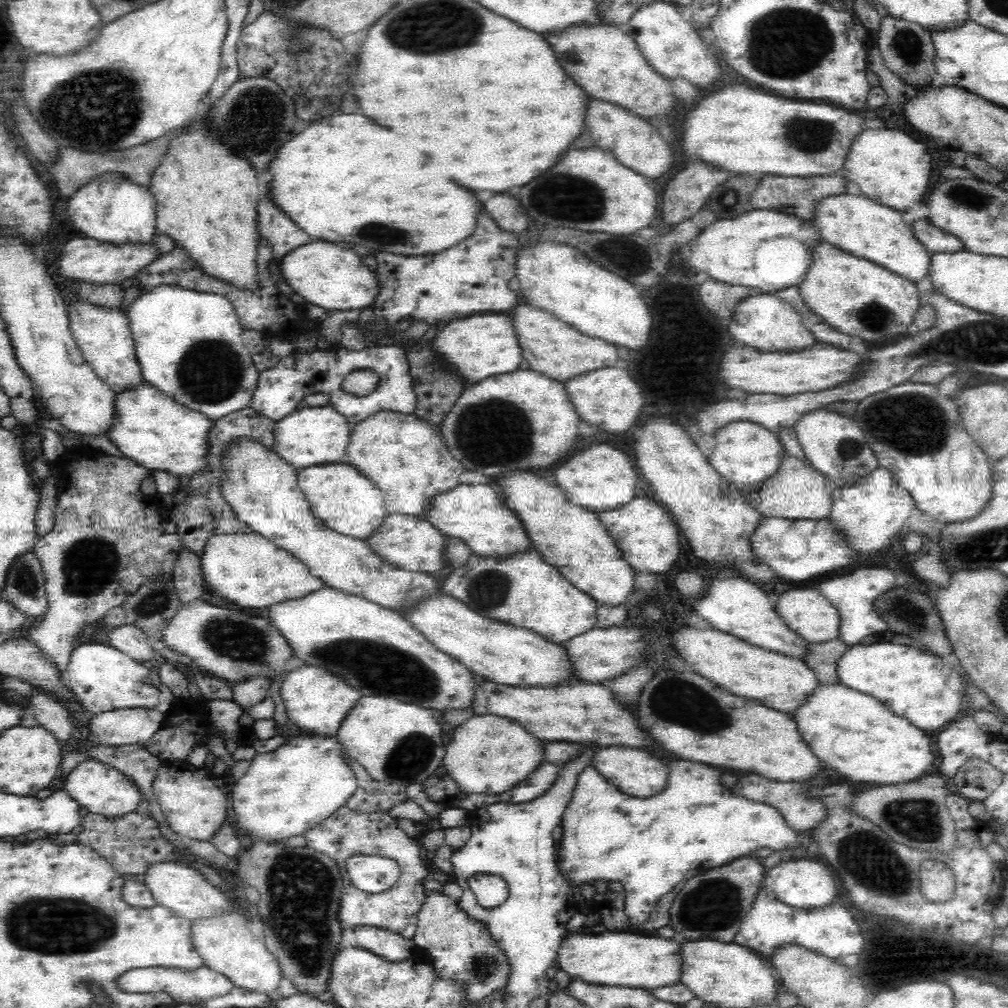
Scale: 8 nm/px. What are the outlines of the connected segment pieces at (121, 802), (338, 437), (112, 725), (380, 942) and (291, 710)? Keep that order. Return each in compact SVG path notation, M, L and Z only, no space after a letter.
M94 760L81 761L64 776L63 781L64 791L89 813L97 813L106 817L123 816L135 812L141 800L141 794L132 781L128 781L118 770Z
M330 405L294 410L284 416L284 419L275 421L272 428L272 449L297 469L312 465L344 463L350 425L345 417Z
M157 708L112 709L99 712L91 718L91 731L87 738L108 746L142 745L160 728L164 720L165 714Z
M358 930L355 936L358 947L392 964L400 964L419 951L413 939L386 930Z
M306 665L283 675L278 694L284 703L288 720L316 737L335 737L344 716L350 712L358 698L361 698L360 694L348 687L342 679L324 669Z

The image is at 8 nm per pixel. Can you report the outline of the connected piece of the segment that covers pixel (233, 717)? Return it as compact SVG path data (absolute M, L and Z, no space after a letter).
M211 700L208 702L207 709L209 716L223 730L225 746L229 754L234 754L238 746L238 720L242 716L242 708L238 703L227 700Z

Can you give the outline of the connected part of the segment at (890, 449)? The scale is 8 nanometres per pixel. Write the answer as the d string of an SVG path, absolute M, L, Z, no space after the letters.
M906 381L896 388L876 392L859 401L852 420L864 433L878 466L892 473L896 484L914 499L915 508L942 522L968 520L987 504L993 485L990 462L968 434L955 401L942 396L931 384Z

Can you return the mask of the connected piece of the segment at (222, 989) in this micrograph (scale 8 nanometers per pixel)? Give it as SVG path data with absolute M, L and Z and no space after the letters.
M202 965L197 971L184 972L166 968L139 968L126 972L117 982L124 992L169 992L174 998L210 998L218 994L228 994L234 988L234 983L224 974L210 970Z

